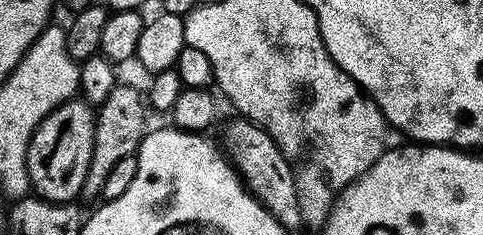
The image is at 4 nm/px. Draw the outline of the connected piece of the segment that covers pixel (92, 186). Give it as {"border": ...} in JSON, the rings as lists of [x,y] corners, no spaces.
{"border":[[[126,81],[119,82],[112,89],[108,101],[97,104],[94,117],[94,144],[92,145],[92,165],[88,165],[88,177],[82,186],[82,195],[85,198],[98,199],[104,189],[104,181],[108,181],[108,173],[112,173],[124,157],[135,154],[142,138],[148,133],[146,127],[146,111],[148,103],[134,87],[129,87]]]}

